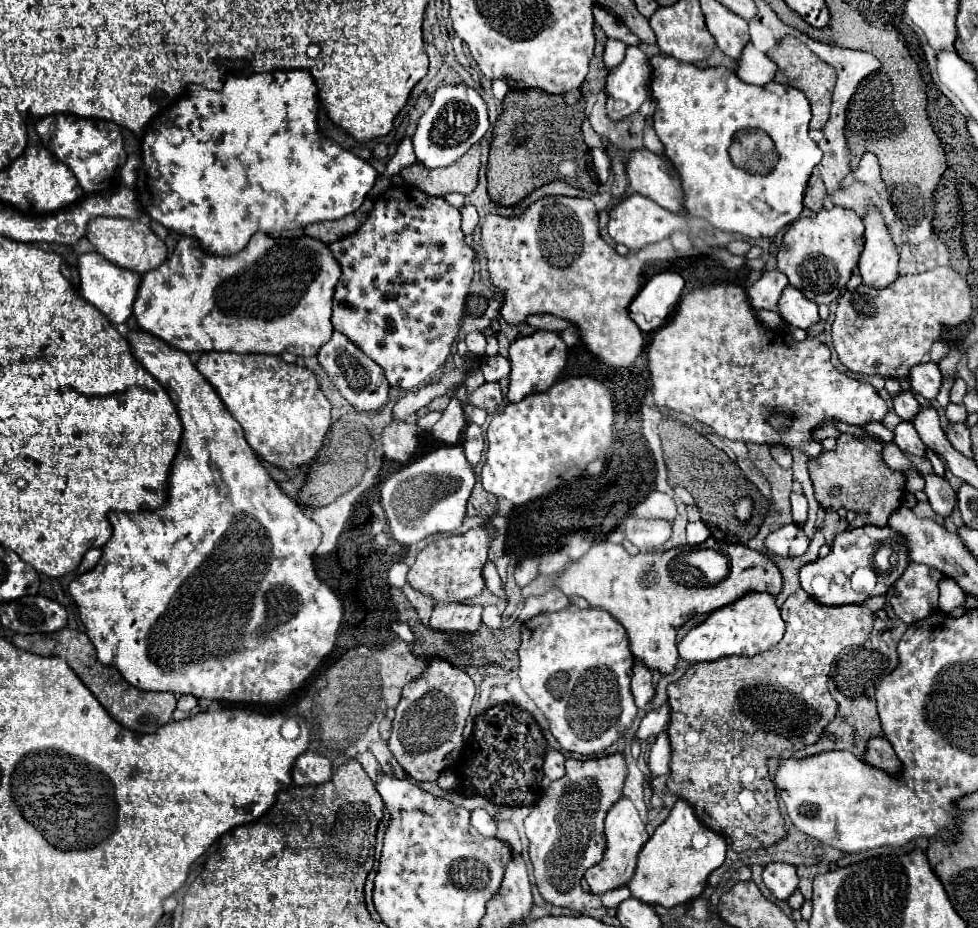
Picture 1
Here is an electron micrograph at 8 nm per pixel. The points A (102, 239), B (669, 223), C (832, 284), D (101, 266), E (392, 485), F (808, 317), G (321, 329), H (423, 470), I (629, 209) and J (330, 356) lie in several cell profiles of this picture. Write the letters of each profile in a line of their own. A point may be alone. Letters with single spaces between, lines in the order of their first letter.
A
B I
C
D
E H
F
G
J

